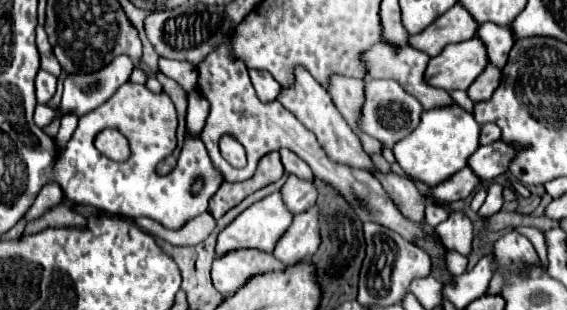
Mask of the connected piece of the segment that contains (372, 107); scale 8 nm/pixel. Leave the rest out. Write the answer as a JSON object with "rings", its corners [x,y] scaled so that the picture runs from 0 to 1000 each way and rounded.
{"rings":[[[653,258],[646,265],[646,297],[642,297],[642,348],[635,361],[635,419],[649,439],[660,439],[663,452],[670,452],[681,471],[695,471],[695,458],[709,452],[713,439],[720,439],[741,394],[741,368],[744,368],[744,342],[741,329],[716,303],[709,290],[709,277],[695,258]]]}

